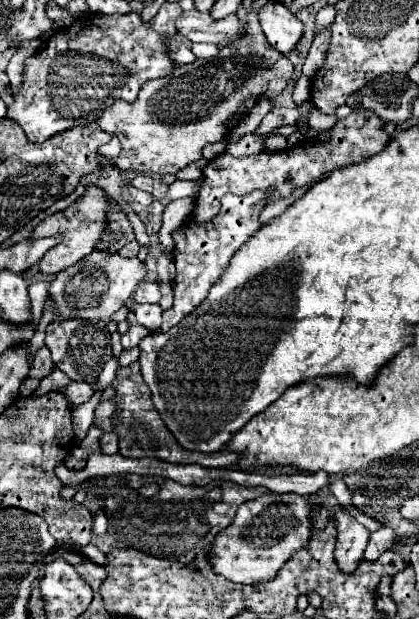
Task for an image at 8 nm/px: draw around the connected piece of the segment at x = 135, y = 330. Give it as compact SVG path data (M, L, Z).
M129 310L129 316L127 316L127 320L131 322L131 328L123 334L123 338L121 338L121 344L123 344L123 348L135 348L137 344L139 344L139 340L147 334L147 328L143 328L143 326L139 326L139 324L135 324L135 316L133 316L133 312Z

